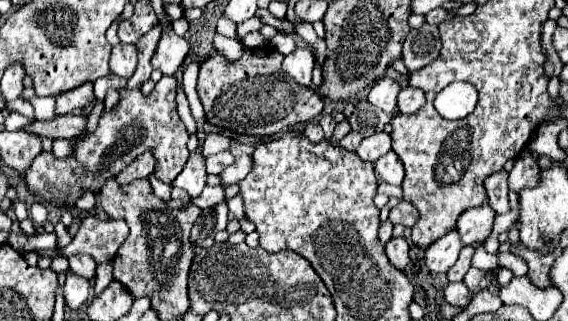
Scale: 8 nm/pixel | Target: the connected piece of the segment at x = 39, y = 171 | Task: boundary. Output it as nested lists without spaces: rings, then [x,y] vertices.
[[[162,76],[148,96],[142,96],[136,90],[122,90],[120,104],[112,112],[104,110],[96,132],[90,138],[76,138],[76,142],[78,148],[74,158],[56,160],[50,152],[42,152],[28,168],[26,186],[42,202],[46,200],[72,206],[84,190],[96,192],[106,178],[116,176],[146,150],[154,150],[158,160],[154,174],[162,182],[170,184],[184,168],[190,154],[188,132],[176,112],[176,78]]]

